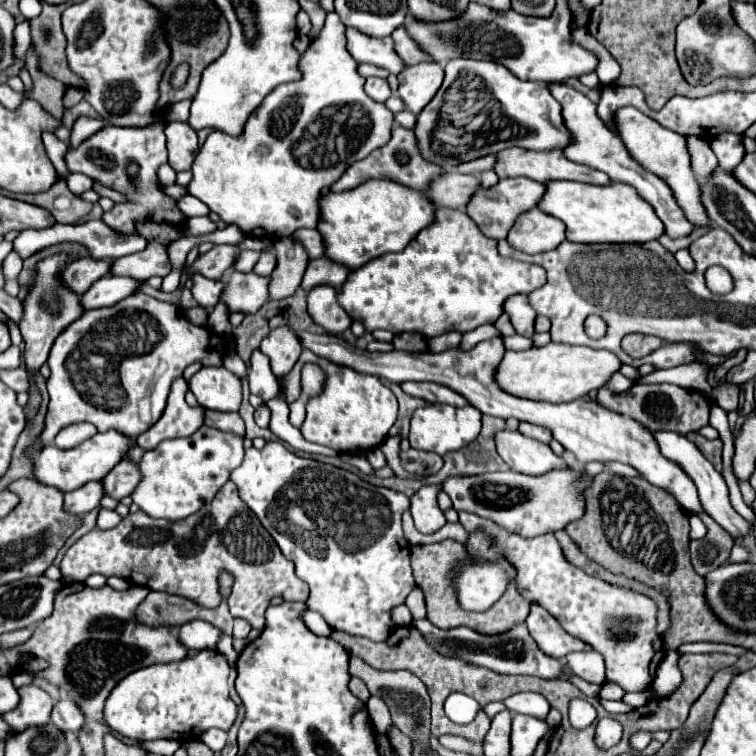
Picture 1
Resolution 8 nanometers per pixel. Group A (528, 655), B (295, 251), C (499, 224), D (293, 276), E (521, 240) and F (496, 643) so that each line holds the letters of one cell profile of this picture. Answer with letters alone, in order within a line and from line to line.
A F
B D
C
E

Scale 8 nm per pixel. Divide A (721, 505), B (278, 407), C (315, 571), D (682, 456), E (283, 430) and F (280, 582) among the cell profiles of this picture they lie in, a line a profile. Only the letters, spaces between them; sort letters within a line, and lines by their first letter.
A D
B E
C
F

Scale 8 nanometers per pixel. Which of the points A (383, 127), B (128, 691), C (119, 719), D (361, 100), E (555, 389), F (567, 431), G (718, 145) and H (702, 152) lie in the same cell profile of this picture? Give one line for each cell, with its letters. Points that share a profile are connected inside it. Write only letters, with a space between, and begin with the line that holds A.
A D
B C
E
F
G
H

